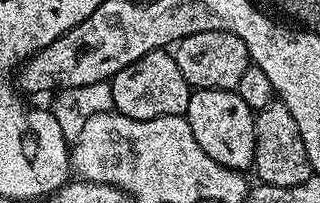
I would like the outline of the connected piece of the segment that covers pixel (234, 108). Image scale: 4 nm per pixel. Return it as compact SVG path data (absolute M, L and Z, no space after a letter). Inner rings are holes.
M201 88L192 91L189 98L189 110L186 114L189 126L193 130L193 138L197 138L197 146L226 168L232 168L235 172L243 172L250 169L255 162L255 113L245 102L241 102L238 91L217 90L216 88Z

